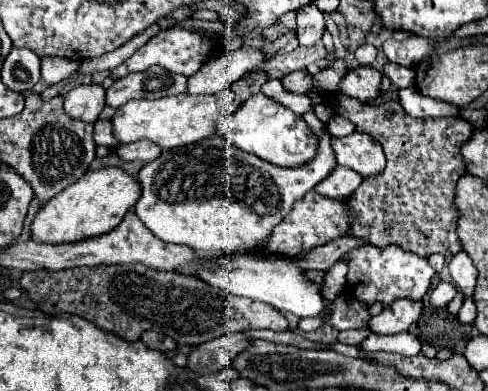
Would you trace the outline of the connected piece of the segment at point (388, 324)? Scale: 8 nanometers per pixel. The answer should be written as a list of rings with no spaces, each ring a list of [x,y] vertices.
[[[400,298],[394,304],[386,306],[378,316],[372,318],[370,330],[378,334],[396,334],[410,328],[422,314],[422,300]]]

